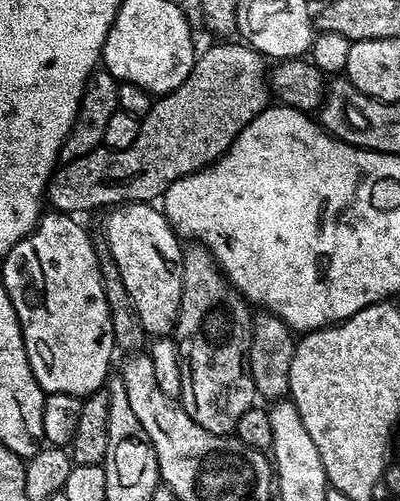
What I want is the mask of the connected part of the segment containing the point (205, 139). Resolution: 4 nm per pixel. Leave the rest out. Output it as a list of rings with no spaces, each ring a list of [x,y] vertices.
[[[223,40],[220,46],[211,46],[207,51],[200,53],[195,59],[193,68],[189,72],[189,76],[185,80],[185,84],[181,84],[181,88],[177,88],[173,92],[156,97],[151,103],[149,112],[143,117],[139,124],[139,131],[137,132],[137,140],[133,140],[133,144],[129,144],[129,148],[121,148],[120,150],[111,150],[107,146],[98,146],[93,152],[89,152],[85,156],[81,156],[72,162],[64,162],[56,169],[55,173],[51,176],[51,183],[47,186],[46,201],[51,202],[56,211],[69,214],[72,216],[82,215],[82,210],[99,210],[102,206],[106,208],[114,208],[120,204],[129,202],[146,202],[148,204],[154,203],[156,200],[162,199],[163,193],[169,188],[169,184],[173,184],[177,180],[181,180],[190,174],[196,174],[199,170],[204,170],[206,166],[210,166],[212,162],[216,162],[223,153],[230,148],[235,142],[235,137],[244,130],[251,121],[262,110],[267,109],[269,103],[272,101],[273,95],[269,89],[269,62],[263,55],[252,50],[246,44],[240,44],[235,40]]]

